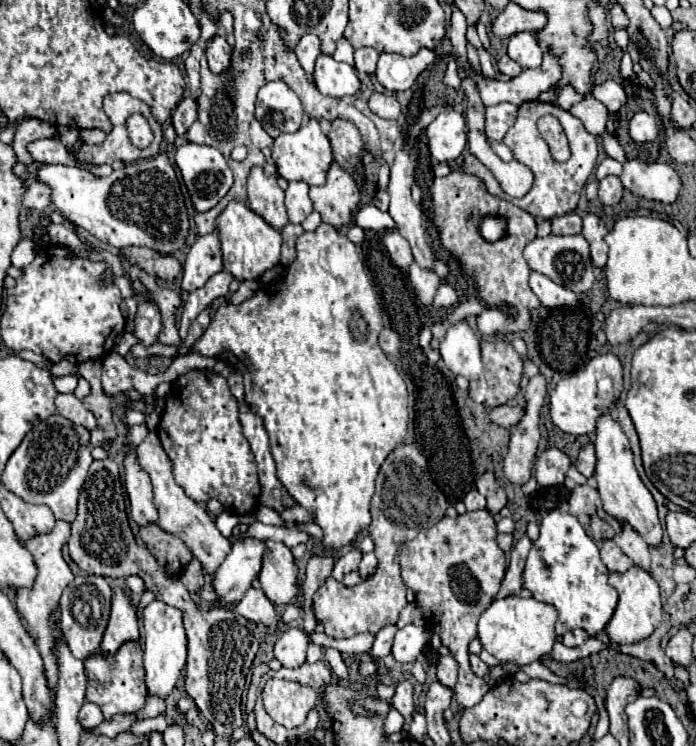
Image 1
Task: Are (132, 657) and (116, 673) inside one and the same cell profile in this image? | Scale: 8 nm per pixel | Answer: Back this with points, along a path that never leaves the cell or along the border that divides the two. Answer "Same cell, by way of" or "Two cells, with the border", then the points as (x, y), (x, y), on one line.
Same cell, by way of (123, 664)

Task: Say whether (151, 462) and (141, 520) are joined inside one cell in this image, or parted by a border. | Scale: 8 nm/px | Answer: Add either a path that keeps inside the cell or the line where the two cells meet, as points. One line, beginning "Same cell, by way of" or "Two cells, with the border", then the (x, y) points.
Two cells, with the border (135, 450), (138, 464), (148, 474), (152, 483), (154, 504), (159, 514), (157, 525)

